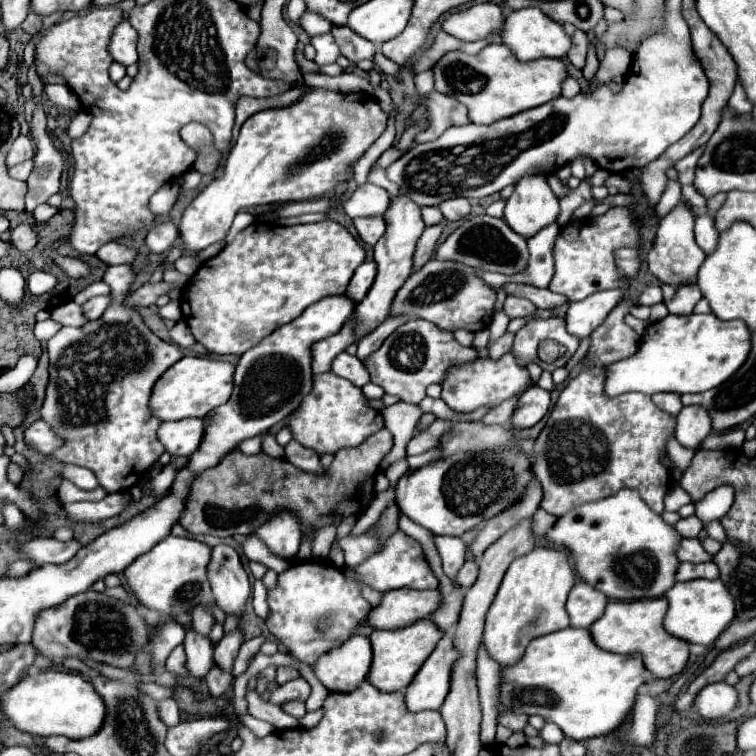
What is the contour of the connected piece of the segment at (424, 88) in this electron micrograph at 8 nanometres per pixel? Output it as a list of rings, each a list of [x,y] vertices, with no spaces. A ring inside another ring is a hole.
[[[429,70],[415,76],[415,88],[419,94],[429,94],[433,90],[433,76]]]

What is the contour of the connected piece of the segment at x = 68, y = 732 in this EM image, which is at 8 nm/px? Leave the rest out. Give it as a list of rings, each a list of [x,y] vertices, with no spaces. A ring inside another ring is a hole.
[[[57,670],[41,672],[37,676],[25,676],[25,680],[21,680],[17,686],[13,686],[13,690],[9,690],[3,696],[3,712],[13,720],[13,724],[19,730],[41,738],[67,736],[67,738],[81,740],[87,738],[89,734],[97,734],[97,730],[101,730],[101,722],[105,722],[105,704],[101,702],[97,690],[93,690],[93,684],[79,674],[57,672]]]

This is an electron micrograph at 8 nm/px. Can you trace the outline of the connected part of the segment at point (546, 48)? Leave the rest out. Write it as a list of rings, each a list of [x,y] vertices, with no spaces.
[[[523,8],[515,10],[507,16],[503,30],[501,30],[501,42],[513,50],[513,54],[521,60],[535,60],[535,58],[563,58],[569,52],[571,38],[563,32],[561,24],[553,22],[551,18],[545,18],[545,14],[537,8]]]

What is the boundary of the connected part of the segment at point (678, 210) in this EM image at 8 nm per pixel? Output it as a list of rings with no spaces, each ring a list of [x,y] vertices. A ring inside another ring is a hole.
[[[679,202],[659,224],[657,238],[653,248],[647,254],[647,266],[649,270],[659,278],[663,284],[671,286],[683,286],[683,284],[695,284],[697,282],[697,270],[701,268],[701,262],[705,260],[705,252],[697,246],[695,242],[695,232],[693,232],[693,222],[695,216],[689,210],[687,204]]]

